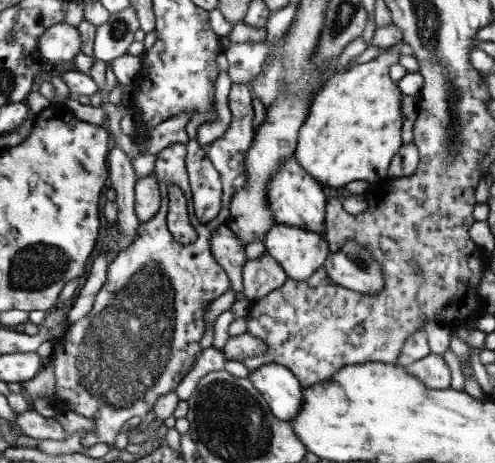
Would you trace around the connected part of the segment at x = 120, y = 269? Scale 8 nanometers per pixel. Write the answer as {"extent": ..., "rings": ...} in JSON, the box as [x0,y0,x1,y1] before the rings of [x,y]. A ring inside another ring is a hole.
{"extent":[50,84,256,445],"rings":[[[235,84],[231,93],[231,108],[234,121],[225,131],[225,134],[215,142],[204,145],[209,151],[212,161],[220,170],[223,177],[224,197],[226,205],[219,216],[210,223],[203,221],[197,214],[195,195],[192,183],[185,181],[186,160],[188,159],[188,145],[185,143],[173,143],[170,147],[159,153],[154,173],[157,175],[163,191],[164,202],[162,209],[156,217],[148,223],[141,223],[140,233],[135,244],[127,250],[121,250],[120,254],[110,264],[109,278],[96,300],[95,310],[88,316],[70,326],[64,337],[56,343],[54,353],[50,358],[50,364],[56,368],[57,393],[56,403],[62,407],[63,412],[76,412],[80,415],[96,419],[98,431],[100,431],[100,443],[114,445],[119,433],[130,424],[139,426],[146,423],[146,415],[154,411],[162,397],[177,391],[178,386],[185,381],[185,377],[191,373],[197,358],[203,353],[200,341],[206,333],[207,327],[204,321],[207,307],[233,289],[233,283],[229,272],[213,252],[213,237],[222,226],[228,225],[231,215],[231,205],[236,192],[244,190],[247,184],[247,155],[255,142],[256,109],[254,109],[254,93],[250,91],[248,84]],[[171,185],[177,185],[186,192],[189,201],[192,223],[199,233],[199,240],[192,244],[182,244],[172,234],[169,227],[169,207],[171,206],[168,195]]]}

